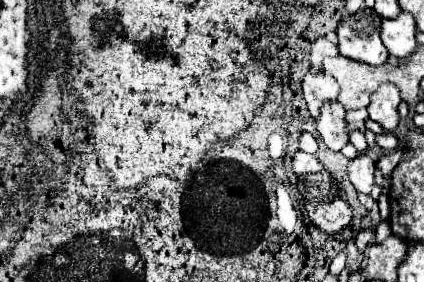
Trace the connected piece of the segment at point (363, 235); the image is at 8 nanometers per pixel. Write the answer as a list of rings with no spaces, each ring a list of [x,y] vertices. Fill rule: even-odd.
[[[371,229],[361,230],[359,234],[357,234],[357,238],[355,238],[355,246],[357,246],[361,252],[365,250],[367,244],[373,244],[375,242],[375,234]],[[367,234],[369,234],[369,236],[367,236]]]

